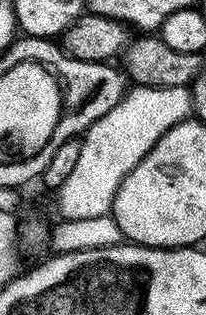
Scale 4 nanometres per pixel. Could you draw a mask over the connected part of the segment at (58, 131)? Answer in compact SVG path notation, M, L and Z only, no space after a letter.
M28 36L26 44L34 44L34 46L44 46L48 48L48 52L42 54L26 54L26 58L22 60L38 60L42 62L46 70L50 70L52 76L56 76L56 94L58 94L58 110L62 110L62 118L58 120L58 126L52 126L46 142L34 150L34 152L24 152L24 154L38 154L34 158L48 158L48 162L52 162L52 154L56 154L56 150L63 142L68 142L68 138L73 136L81 137L87 128L90 128L100 118L104 118L104 114L108 114L108 110L112 110L112 106L116 106L116 102L120 102L122 97L128 91L128 77L121 67L113 68L115 65L110 62L97 64L96 62L84 62L69 56L53 39L43 38L40 36Z

